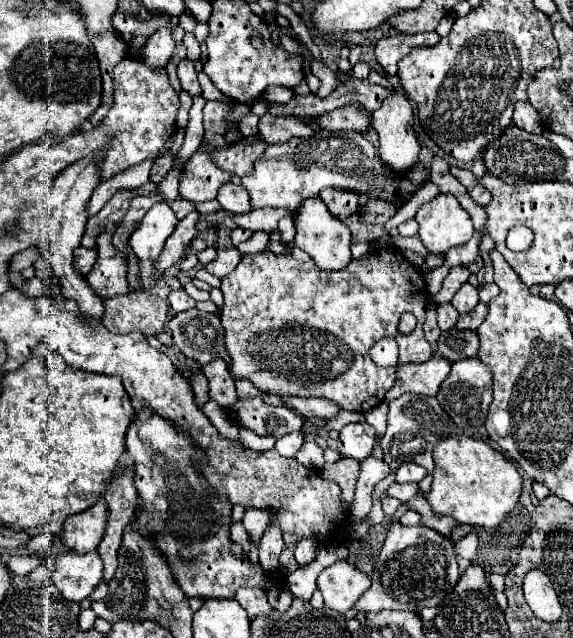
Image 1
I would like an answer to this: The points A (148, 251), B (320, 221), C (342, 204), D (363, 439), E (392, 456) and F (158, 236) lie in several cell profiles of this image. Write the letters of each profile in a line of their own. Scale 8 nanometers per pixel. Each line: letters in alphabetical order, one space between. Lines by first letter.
A F
B
C
D
E

